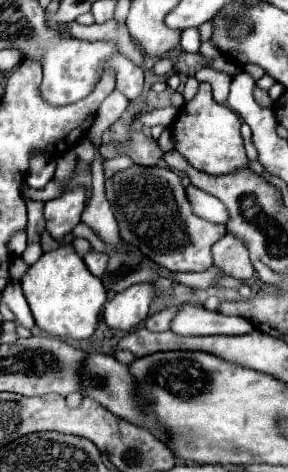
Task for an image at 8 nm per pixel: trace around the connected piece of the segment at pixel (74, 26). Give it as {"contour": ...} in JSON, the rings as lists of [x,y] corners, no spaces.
{"contour":[[[115,19],[103,23],[103,25],[91,25],[91,27],[83,27],[77,21],[73,21],[71,25],[65,25],[65,29],[77,37],[77,39],[89,39],[89,41],[97,41],[97,39],[107,39],[107,41],[115,41],[119,45],[119,51],[123,55],[127,55],[135,65],[143,65],[143,53],[141,49],[131,41],[125,23],[117,23]]]}

